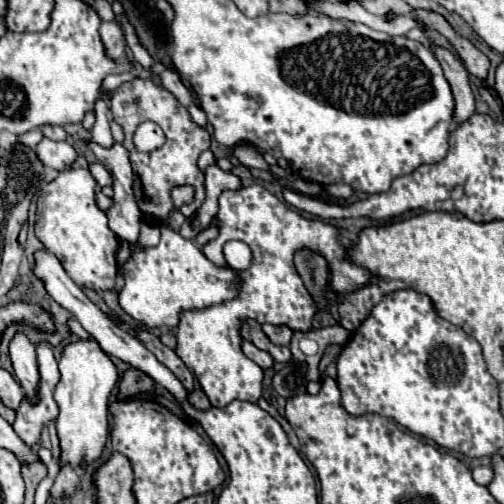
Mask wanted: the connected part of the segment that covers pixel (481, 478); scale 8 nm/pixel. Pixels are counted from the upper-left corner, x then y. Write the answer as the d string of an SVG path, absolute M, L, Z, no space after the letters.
M478 466L478 468L472 470L472 476L474 476L474 480L476 480L478 484L488 486L490 480L494 478L494 468L492 468L492 466Z

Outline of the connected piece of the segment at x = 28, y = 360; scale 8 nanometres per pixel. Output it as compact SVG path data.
M24 332L14 334L10 342L10 358L18 382L22 384L24 392L32 396L34 390L38 388L38 364L36 364L36 348Z

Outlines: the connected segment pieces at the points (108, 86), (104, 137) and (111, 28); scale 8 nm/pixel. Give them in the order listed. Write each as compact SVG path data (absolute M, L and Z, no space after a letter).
M120 73L120 74L110 74L105 77L102 82L102 92L107 95L111 91L115 91L125 82L131 81L134 79L134 76L130 73Z
M98 98L98 104L94 108L96 112L96 124L92 128L92 138L100 144L100 146L112 146L114 144L114 138L110 134L110 126L108 126L108 118L106 118L106 112L108 112L108 104Z
M102 22L100 38L110 60L120 60L124 56L124 34L116 22Z

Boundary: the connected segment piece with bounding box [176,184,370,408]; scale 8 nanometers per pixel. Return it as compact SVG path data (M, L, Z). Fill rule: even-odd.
M254 184L254 186L248 186L244 190L226 190L222 192L220 196L220 210L216 214L216 224L218 224L218 238L210 240L202 252L208 260L212 260L214 264L218 266L228 266L226 260L224 260L224 254L222 254L222 246L228 242L228 240L242 240L250 246L252 250L252 266L248 270L242 270L240 272L240 278L242 278L242 290L240 294L236 296L236 300L230 300L230 302L224 302L224 304L218 304L218 306L210 306L210 308L204 308L204 310L192 310L192 312L182 312L182 318L180 318L180 324L178 324L178 346L176 346L176 354L180 356L180 360L194 372L194 376L198 378L202 390L206 392L208 400L212 406L216 408L224 408L226 404L230 404L232 400L246 400L246 402L258 402L262 396L262 381L264 378L264 371L255 362L252 362L249 358L246 358L242 354L242 338L238 334L240 330L240 322L244 318L254 318L258 320L260 324L264 322L270 322L270 324L286 324L290 326L292 330L308 330L312 326L312 316L316 312L314 304L312 304L312 298L302 282L302 278L298 276L296 272L296 266L294 266L294 252L308 246L316 252L320 252L322 256L326 256L328 260L328 266L330 266L330 272L332 272L332 288L334 292L338 294L344 294L344 292L352 292L356 288L360 288L362 284L368 282L368 272L360 266L356 266L354 262L350 262L346 258L346 250L340 246L338 238L336 238L336 228L330 226L330 224L324 224L320 220L308 220L304 218L300 212L288 208L286 204L282 204L276 196L272 196L264 186L260 184Z

